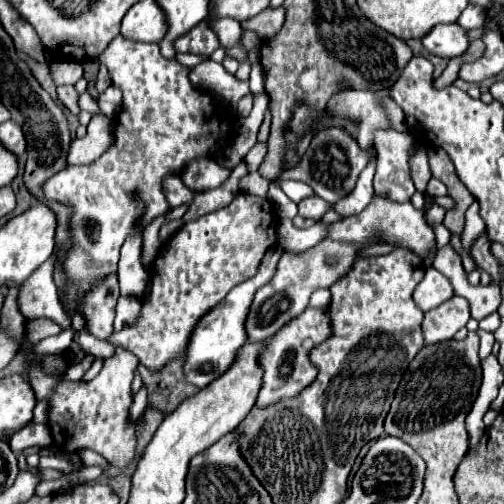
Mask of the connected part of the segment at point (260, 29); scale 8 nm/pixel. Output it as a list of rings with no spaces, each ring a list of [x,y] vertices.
[[[280,5],[276,9],[264,9],[256,17],[242,21],[242,29],[254,31],[260,39],[268,39],[280,31],[282,23],[284,23],[284,7]]]

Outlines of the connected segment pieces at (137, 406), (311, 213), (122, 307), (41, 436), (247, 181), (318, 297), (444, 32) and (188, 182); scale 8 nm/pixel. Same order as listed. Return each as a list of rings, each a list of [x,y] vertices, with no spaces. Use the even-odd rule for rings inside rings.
[[[140,387],[140,391],[134,395],[134,403],[132,403],[132,411],[130,411],[130,415],[132,415],[132,419],[138,419],[138,415],[146,409],[146,389],[144,387]]]
[[[308,197],[308,199],[302,199],[298,203],[298,213],[302,217],[310,217],[314,221],[320,221],[320,217],[326,213],[328,207],[330,205],[324,199],[320,199],[320,197]]]
[[[120,297],[116,305],[116,319],[114,319],[114,331],[122,331],[124,327],[134,327],[140,317],[140,305],[138,301],[130,297]]]
[[[30,422],[12,435],[10,443],[12,443],[14,453],[20,453],[26,447],[48,447],[48,445],[52,445],[50,427],[46,423],[36,425],[36,423]]]
[[[254,171],[254,173],[248,173],[246,177],[242,177],[240,183],[238,183],[238,187],[240,187],[240,191],[244,191],[244,193],[252,193],[252,195],[266,197],[268,181],[266,181],[258,171]]]
[[[318,289],[316,293],[312,293],[310,297],[310,305],[308,307],[318,307],[318,309],[324,309],[328,307],[328,303],[331,301],[331,293],[329,289]]]
[[[456,23],[436,25],[420,41],[422,41],[426,51],[430,51],[432,55],[438,55],[438,57],[446,57],[446,59],[462,55],[466,51],[466,47],[468,47],[466,31]]]
[[[198,159],[184,171],[182,181],[192,191],[206,191],[220,187],[230,175],[232,169],[218,165],[214,159]]]

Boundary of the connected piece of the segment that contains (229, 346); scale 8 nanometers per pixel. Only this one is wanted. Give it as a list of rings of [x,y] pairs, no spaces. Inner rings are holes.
[[[280,247],[270,249],[264,255],[264,261],[260,263],[258,273],[252,279],[236,285],[228,293],[228,297],[224,297],[224,301],[220,301],[220,305],[216,305],[216,309],[212,309],[212,313],[206,313],[196,323],[196,329],[192,331],[192,337],[188,341],[188,353],[184,357],[184,377],[188,377],[188,383],[192,383],[198,389],[202,389],[210,381],[214,381],[216,377],[220,377],[228,369],[228,365],[234,361],[236,351],[248,341],[246,331],[244,331],[244,319],[246,319],[248,307],[252,303],[252,297],[254,297],[256,289],[260,289],[262,285],[266,285],[274,277],[276,265],[278,265],[280,257],[282,257],[282,249]]]

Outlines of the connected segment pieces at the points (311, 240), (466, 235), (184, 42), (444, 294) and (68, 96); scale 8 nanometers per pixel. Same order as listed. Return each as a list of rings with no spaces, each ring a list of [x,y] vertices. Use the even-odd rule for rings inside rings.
[[[280,221],[278,225],[278,245],[290,253],[302,253],[314,247],[326,231],[326,223],[316,223],[310,229],[296,229],[292,221]]]
[[[474,201],[470,207],[468,207],[468,211],[466,211],[466,225],[464,225],[464,231],[462,231],[462,235],[460,235],[460,241],[462,241],[462,247],[464,247],[464,251],[471,256],[472,245],[474,245],[474,241],[480,237],[480,231],[484,231],[484,221],[478,217],[478,203]]]
[[[204,19],[190,33],[186,33],[184,37],[178,37],[174,47],[178,53],[198,53],[198,55],[210,57],[220,47],[220,41],[216,33],[212,33],[210,19]]]
[[[434,267],[426,269],[424,279],[414,289],[414,301],[422,311],[430,311],[430,309],[438,307],[452,295],[454,295],[454,289],[452,289],[450,281]]]
[[[58,87],[56,93],[58,93],[58,99],[64,107],[68,107],[72,113],[78,113],[78,103],[76,103],[78,91],[74,87]]]

